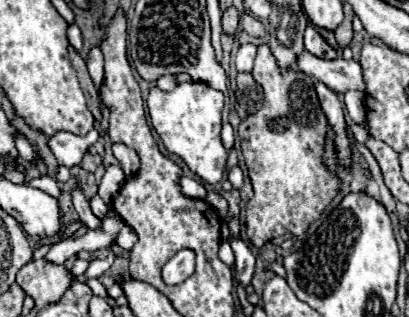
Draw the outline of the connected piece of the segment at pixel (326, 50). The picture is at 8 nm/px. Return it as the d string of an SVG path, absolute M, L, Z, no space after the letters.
M308 24L306 32L304 32L304 46L310 54L320 56L320 58L336 58L336 52L324 42L324 38L316 32L316 28L312 24Z

